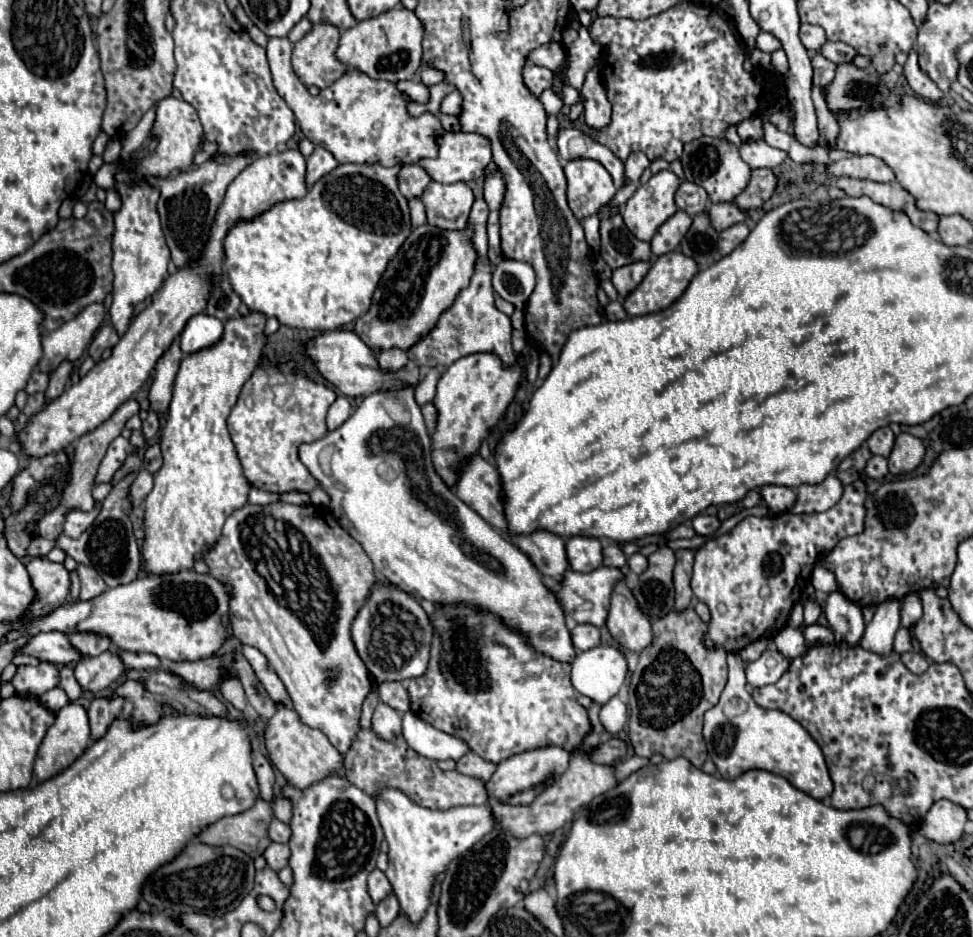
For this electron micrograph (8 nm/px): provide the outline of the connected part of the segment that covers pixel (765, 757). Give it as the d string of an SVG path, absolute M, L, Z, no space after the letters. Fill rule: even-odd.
M728 653L728 671L728 683L720 695L720 701L704 713L704 741L708 755L718 767L720 775L724 779L734 779L748 769L766 769L784 775L792 785L796 785L796 789L808 793L814 799L830 797L832 779L828 775L822 751L808 735L808 731L804 731L804 727L784 711L762 709L754 703L752 695L746 691L744 661L738 653ZM734 697L738 697L738 701L744 703L746 709L734 717L728 717L722 707L726 707Z

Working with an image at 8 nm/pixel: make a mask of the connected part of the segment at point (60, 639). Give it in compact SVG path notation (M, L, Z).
M58 631L52 633L38 633L28 643L18 651L22 655L32 655L40 661L50 661L50 663L70 663L82 659L78 651L70 645L66 635L60 635Z

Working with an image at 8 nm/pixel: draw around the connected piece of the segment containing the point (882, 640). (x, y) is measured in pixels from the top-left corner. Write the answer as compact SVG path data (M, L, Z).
M886 599L876 605L874 619L868 623L860 647L876 655L890 655L894 635L900 629L900 603L896 599Z

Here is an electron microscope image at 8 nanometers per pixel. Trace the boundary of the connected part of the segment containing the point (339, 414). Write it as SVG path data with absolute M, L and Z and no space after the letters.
M338 395L336 401L332 403L332 407L328 409L328 417L326 417L328 429L334 431L336 427L340 427L350 417L350 411L352 411L352 407L350 407L348 399L344 395Z

